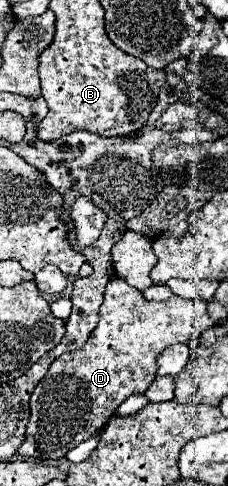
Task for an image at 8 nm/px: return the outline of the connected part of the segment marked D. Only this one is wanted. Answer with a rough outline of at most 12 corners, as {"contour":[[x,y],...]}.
{"contour":[[120,275],[84,347],[30,399],[16,453],[66,457],[150,387],[160,351],[212,325]]}

